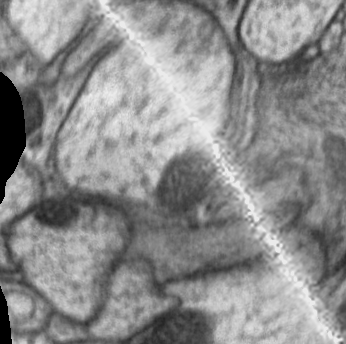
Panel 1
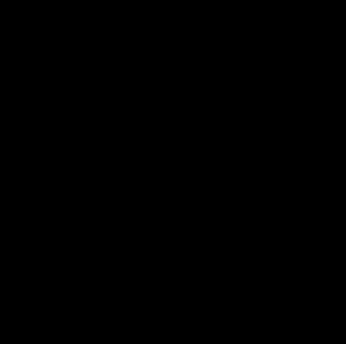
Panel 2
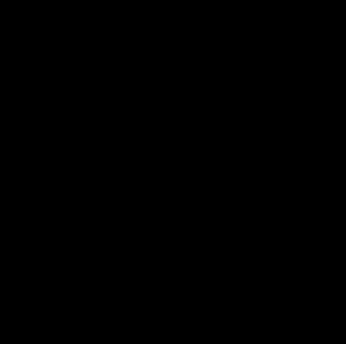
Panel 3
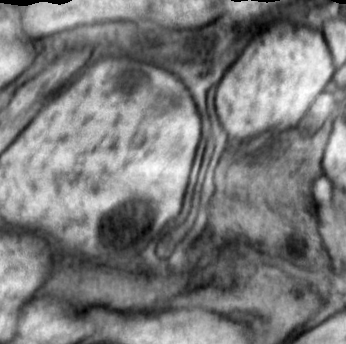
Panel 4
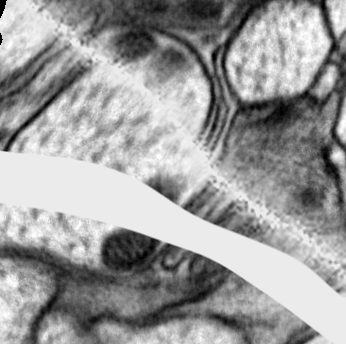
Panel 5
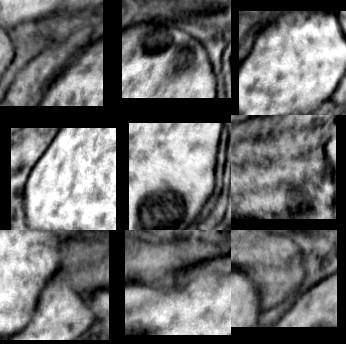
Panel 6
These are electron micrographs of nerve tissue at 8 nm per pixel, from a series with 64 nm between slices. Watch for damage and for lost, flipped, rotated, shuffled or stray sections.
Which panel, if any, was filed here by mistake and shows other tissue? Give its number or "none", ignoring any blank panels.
none

